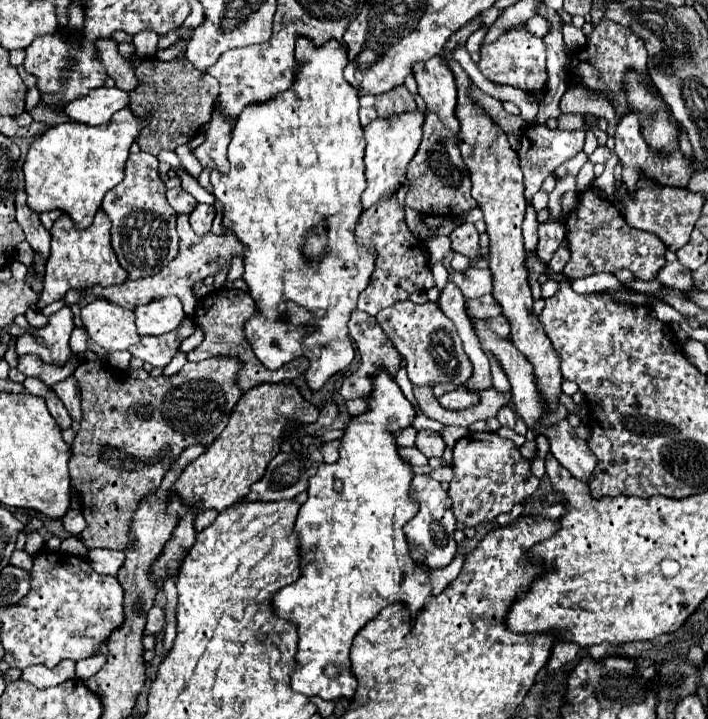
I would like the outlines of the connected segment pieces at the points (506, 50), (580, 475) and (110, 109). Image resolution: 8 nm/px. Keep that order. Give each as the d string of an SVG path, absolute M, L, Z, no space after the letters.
M515 27L499 41L491 45L481 45L481 73L495 83L513 85L517 89L541 91L547 87L547 71L545 71L545 45L543 39L527 33L525 27Z
M559 421L547 429L539 429L545 433L551 443L551 453L555 459L571 471L571 475L583 483L591 481L591 473L595 471L597 457L587 449L587 441L575 435L575 429L567 421Z
M117 87L107 89L91 89L87 97L77 97L77 101L69 101L65 105L65 115L69 115L73 121L87 123L87 125L101 125L107 123L113 113L129 105L129 95Z

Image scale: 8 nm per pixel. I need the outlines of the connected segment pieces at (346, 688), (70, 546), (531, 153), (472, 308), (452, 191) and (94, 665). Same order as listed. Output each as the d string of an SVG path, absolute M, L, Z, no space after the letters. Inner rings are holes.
M379 369L379 373L373 377L373 389L367 401L367 411L361 415L351 415L345 429L343 437L339 439L339 461L337 463L323 463L317 469L317 475L311 477L308 487L308 498L299 509L297 517L297 535L299 535L299 567L301 567L301 577L279 589L273 599L273 613L297 627L299 635L299 657L297 663L299 667L291 675L291 687L295 693L303 693L307 697L319 695L321 699L335 701L339 697L351 699L357 689L355 677L349 673L349 647L357 631L371 621L383 607L399 601L409 605L411 617L417 615L419 609L425 607L429 595L431 595L431 579L429 573L413 561L411 557L411 547L407 541L407 535L403 531L405 523L415 517L419 511L419 503L411 497L413 489L413 465L405 461L399 455L399 445L395 441L397 431L411 427L415 421L415 407L413 403L403 395L399 389L397 381L385 371ZM333 663L339 673L329 677L325 675L325 665Z
M71 537L71 539L65 539L61 545L63 545L61 549L63 549L65 553L69 553L69 555L79 555L79 557L85 557L85 555L87 555L87 547L83 545L81 539Z
M533 125L533 127L525 129L525 133L521 137L521 145L517 149L517 157L521 161L521 169L525 175L525 197L527 197L527 201L531 201L533 195L541 189L541 183L547 175L553 175L553 171L563 161L571 159L573 155L579 153L579 149L583 149L585 131L589 131L589 125L583 125L583 129L579 129L579 131L548 129L546 125Z
M483 295L477 299L465 299L465 309L469 317L479 317L479 319L489 319L501 315L501 307L495 303L491 295Z
M435 113L425 115L423 141L413 161L407 167L407 183L409 183L409 189L407 189L405 205L423 215L455 217L455 215L463 215L467 209L477 205L475 199L471 197L469 169L461 159L457 137L449 129L445 129L445 125L439 121Z
M99 649L99 653L95 653L95 657L87 657L83 661L77 663L77 677L79 679L89 679L91 675L97 673L97 669L105 663L105 649Z

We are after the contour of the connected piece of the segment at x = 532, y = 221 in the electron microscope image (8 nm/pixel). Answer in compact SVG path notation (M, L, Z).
M531 203L527 205L527 213L523 221L523 237L525 237L525 249L535 251L537 247L537 211L533 209Z

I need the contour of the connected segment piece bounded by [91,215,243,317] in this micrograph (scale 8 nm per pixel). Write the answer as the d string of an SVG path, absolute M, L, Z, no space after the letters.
M179 215L177 217L177 233L179 233L179 255L167 265L163 267L159 273L151 275L151 277L143 277L137 281L125 281L123 285L111 285L107 289L91 289L91 293L97 299L107 299L109 303L115 303L119 307L127 307L127 309L137 309L143 303L151 303L169 295L175 295L181 299L187 317L193 317L195 313L195 305L197 301L193 299L193 285L197 281L203 281L205 277L215 277L223 267L231 267L233 257L241 257L243 259L243 245L239 245L239 239L231 233L231 229L225 229L225 233L215 235L213 231L205 233L205 235L195 235L193 229L189 227L187 215Z

